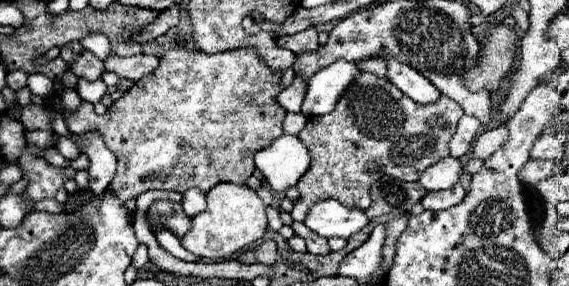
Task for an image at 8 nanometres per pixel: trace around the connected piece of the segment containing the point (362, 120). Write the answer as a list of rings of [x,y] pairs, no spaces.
[[[361,73],[333,113],[309,117],[305,129],[299,133],[299,139],[309,149],[311,165],[297,183],[301,197],[293,203],[291,217],[303,221],[315,203],[329,197],[367,209],[371,203],[369,187],[381,175],[419,181],[429,165],[449,155],[449,141],[461,115],[463,109],[445,95],[435,103],[421,105],[401,93],[391,81]]]

